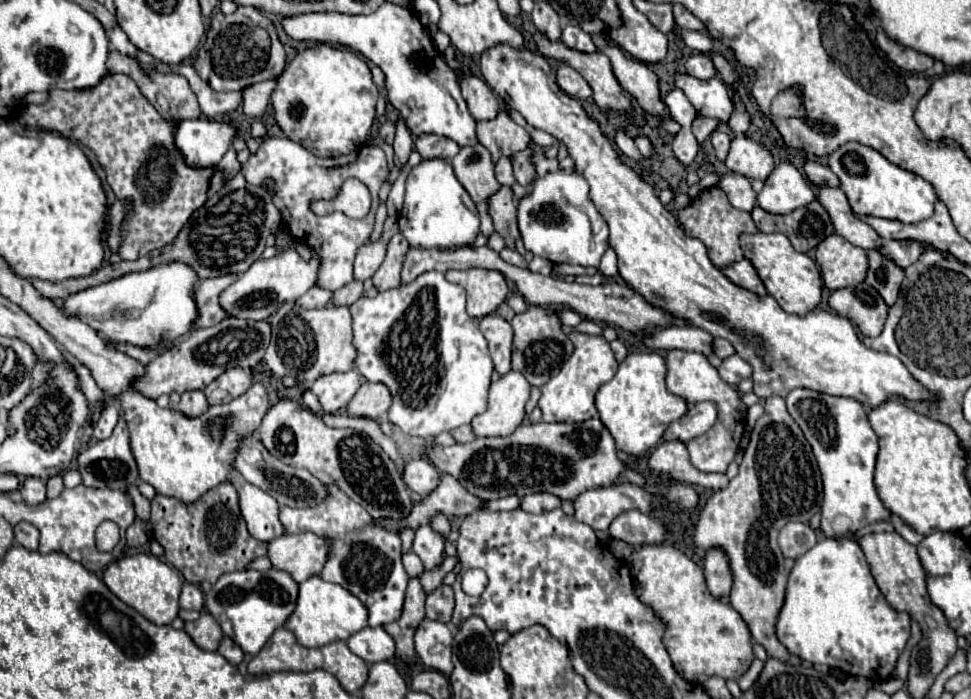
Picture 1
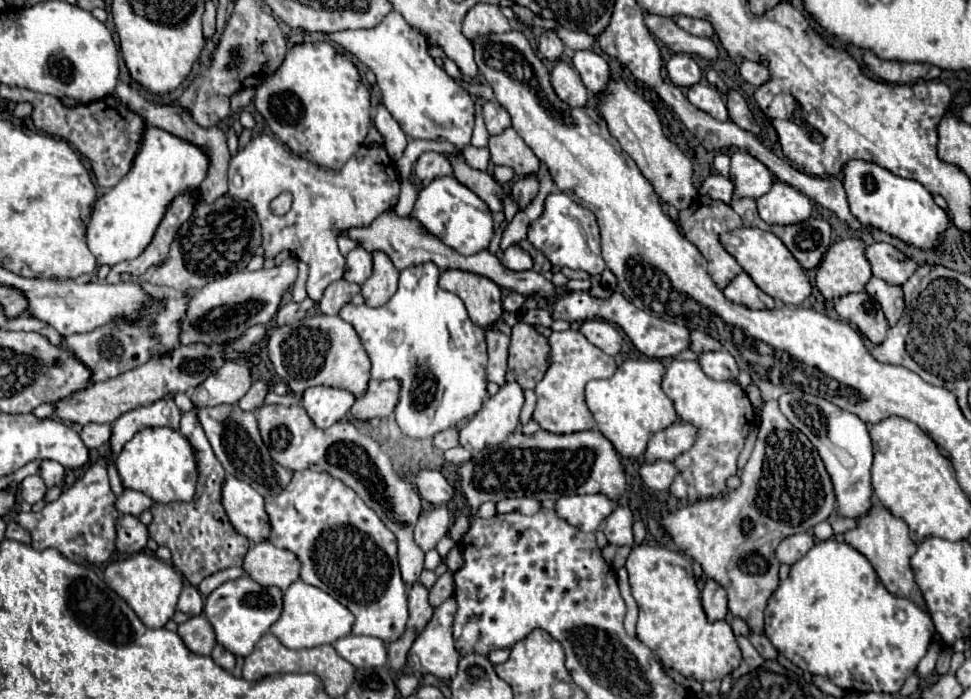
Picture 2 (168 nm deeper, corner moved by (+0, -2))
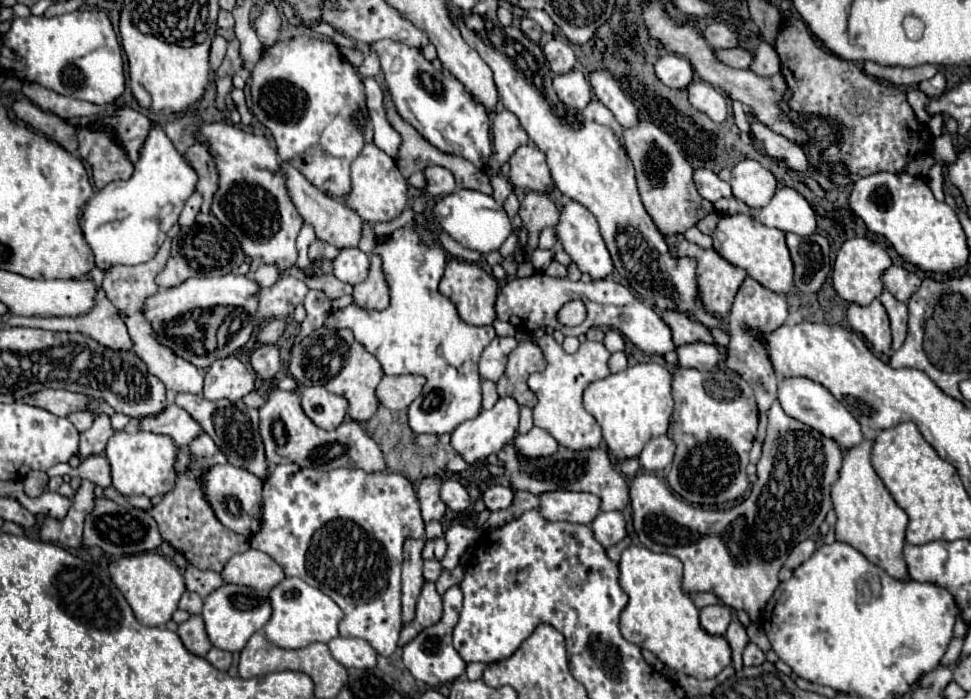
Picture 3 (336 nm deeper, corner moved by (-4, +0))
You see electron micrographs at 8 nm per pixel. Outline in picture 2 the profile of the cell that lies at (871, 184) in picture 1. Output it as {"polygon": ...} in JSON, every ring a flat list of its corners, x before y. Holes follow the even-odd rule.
{"polygon":[[850,160,842,174,850,212,862,224,874,226,926,252,932,252,940,246,940,240,948,230,948,214,934,202,932,194,920,182,894,176,886,168,864,160]]}

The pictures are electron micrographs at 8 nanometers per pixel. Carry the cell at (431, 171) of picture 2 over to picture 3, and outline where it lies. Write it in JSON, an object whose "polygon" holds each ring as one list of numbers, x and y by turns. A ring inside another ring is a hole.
{"polygon":[[428,166,424,170,424,176,426,176,426,184,428,184,428,192,436,198,442,198,446,194,452,194,454,188,456,188,456,182,454,182,454,176,448,168,442,168,442,166]]}

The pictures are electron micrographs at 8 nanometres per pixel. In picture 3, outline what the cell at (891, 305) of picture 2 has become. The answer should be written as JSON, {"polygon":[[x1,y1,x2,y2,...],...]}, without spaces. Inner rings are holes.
{"polygon":[[884,290,880,294,880,302,886,308,888,316,890,316,890,326,892,326,892,348,898,350,898,346,902,346,904,338,906,338,906,330,908,330,908,306,906,302,896,300,888,290]]}

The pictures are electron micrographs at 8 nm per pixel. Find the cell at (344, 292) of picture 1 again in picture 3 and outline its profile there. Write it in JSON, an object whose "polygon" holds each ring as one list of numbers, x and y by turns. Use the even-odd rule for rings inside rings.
{"polygon":[[293,266,287,273,298,279,302,279,310,288,318,288,322,290,330,300,336,300,340,296,346,296,352,292,352,286,338,280,334,274,320,274,320,276,307,276,304,271]]}

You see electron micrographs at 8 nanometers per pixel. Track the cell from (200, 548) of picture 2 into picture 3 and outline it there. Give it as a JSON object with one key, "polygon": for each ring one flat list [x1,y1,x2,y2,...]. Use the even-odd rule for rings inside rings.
{"polygon":[[204,432,198,434,188,444,188,452,192,454,192,460,190,460,188,468,178,476,176,488,170,490,170,494,166,494,160,504,156,504,156,506,151,507,146,512,158,522,158,530,160,530,162,540,166,540,174,550,182,552,192,566,196,566,200,570,222,572,226,562,234,554,246,552,250,548,250,542,248,542,246,536,234,534,228,528,224,528,222,522,218,522,210,502,206,500,206,494,204,494,202,476,212,466,226,464,226,456,218,450,214,440,208,434,204,434]]}

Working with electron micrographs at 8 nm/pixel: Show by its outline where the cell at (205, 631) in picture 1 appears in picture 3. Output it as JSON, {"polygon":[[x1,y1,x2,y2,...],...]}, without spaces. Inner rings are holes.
{"polygon":[[200,614,196,616,190,616,186,622,182,622,178,626,178,636,182,638,184,646,192,652,192,654,198,654,198,656,206,656,208,650,212,648,210,640,208,640,208,634,204,630,204,620]]}

